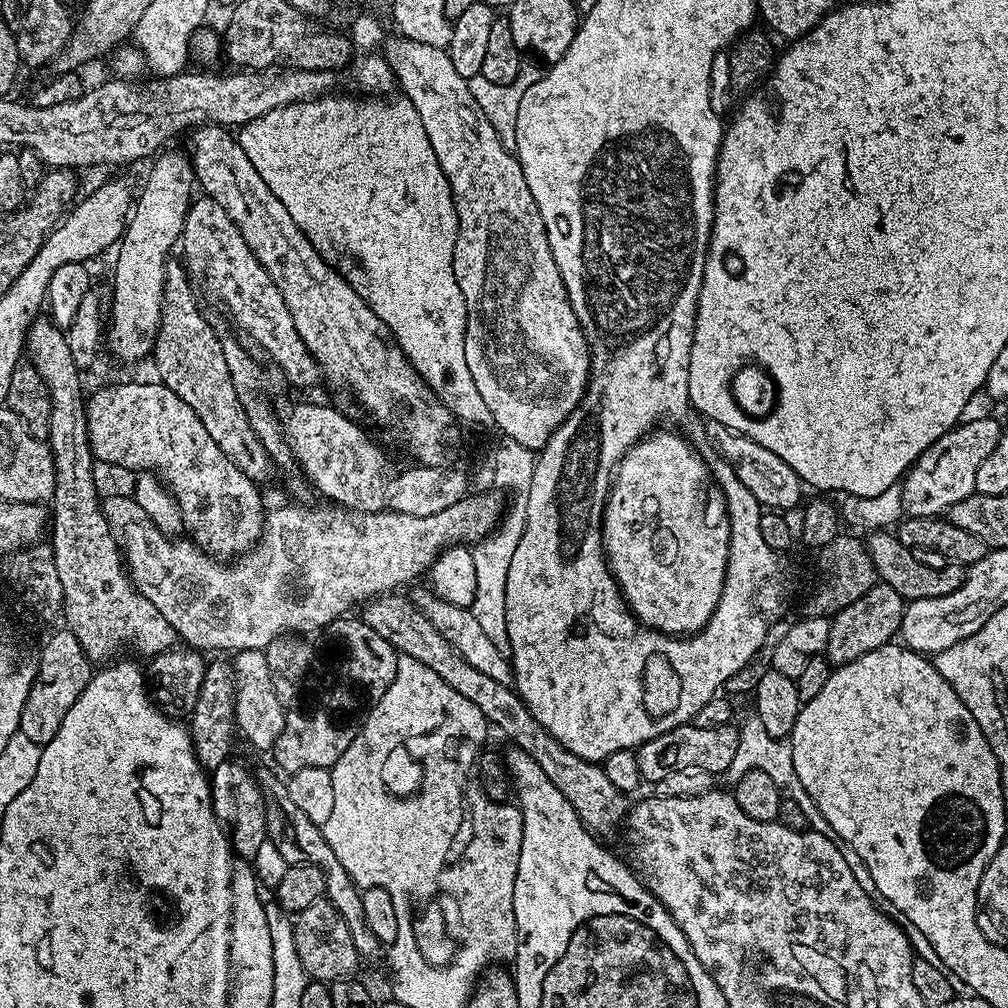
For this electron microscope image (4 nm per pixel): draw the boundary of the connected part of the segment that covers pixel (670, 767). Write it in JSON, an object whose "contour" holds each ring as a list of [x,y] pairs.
{"contour":[[[692,722],[678,726],[666,734],[658,734],[658,738],[635,749],[641,781],[648,783],[649,780],[649,785],[654,786],[662,782],[666,774],[675,774],[686,766],[698,766],[713,774],[727,773],[734,762],[734,754],[738,754],[739,737],[739,731],[732,724],[723,724],[717,728],[697,728]]]}

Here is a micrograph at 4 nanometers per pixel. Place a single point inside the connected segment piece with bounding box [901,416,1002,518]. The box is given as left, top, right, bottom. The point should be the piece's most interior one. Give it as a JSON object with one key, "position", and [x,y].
{"position":[945,473]}

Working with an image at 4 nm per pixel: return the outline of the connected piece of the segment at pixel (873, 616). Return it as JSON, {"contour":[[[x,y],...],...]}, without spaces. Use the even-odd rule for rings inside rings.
{"contour":[[[878,582],[858,602],[850,602],[841,612],[835,613],[830,620],[830,634],[826,657],[832,666],[849,664],[862,654],[870,654],[870,650],[878,650],[883,644],[893,643],[894,637],[899,633],[902,626],[902,618],[906,601],[894,586]]]}

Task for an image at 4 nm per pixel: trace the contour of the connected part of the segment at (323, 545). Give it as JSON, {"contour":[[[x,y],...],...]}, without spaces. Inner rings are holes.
{"contour":[[[468,494],[464,499],[456,502],[454,506],[450,506],[449,509],[444,510],[440,514],[431,514],[429,517],[412,517],[410,514],[395,512],[393,510],[363,513],[349,510],[343,506],[328,506],[325,512],[315,512],[312,508],[276,508],[273,512],[271,509],[265,515],[264,532],[260,536],[260,543],[255,548],[251,549],[247,554],[241,555],[235,562],[221,562],[219,559],[213,558],[211,555],[201,551],[191,539],[185,538],[185,540],[180,540],[184,538],[173,538],[167,536],[162,530],[158,530],[158,526],[146,514],[146,510],[142,510],[142,506],[138,506],[138,502],[131,495],[103,497],[102,507],[106,522],[110,526],[110,534],[114,538],[116,547],[120,549],[120,555],[123,563],[126,565],[126,575],[132,581],[133,586],[136,587],[136,591],[143,594],[150,602],[154,602],[154,607],[158,610],[158,614],[162,614],[162,618],[166,618],[166,622],[170,622],[170,626],[174,626],[177,637],[187,647],[203,650],[205,653],[212,652],[208,654],[235,654],[242,650],[250,650],[251,648],[263,650],[267,644],[279,636],[312,634],[308,632],[314,631],[315,628],[327,629],[333,620],[341,619],[347,613],[344,611],[351,604],[356,604],[359,600],[364,602],[369,598],[376,598],[381,594],[388,594],[393,590],[399,589],[396,588],[399,584],[406,583],[411,576],[418,575],[423,568],[424,571],[429,569],[445,548],[460,546],[468,542],[464,540],[479,542],[485,536],[491,536],[498,527],[498,512],[496,516],[495,498],[492,496],[474,496],[474,494]]]}

